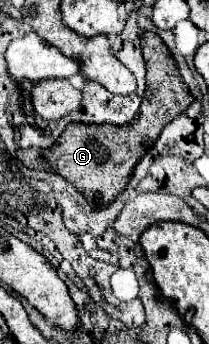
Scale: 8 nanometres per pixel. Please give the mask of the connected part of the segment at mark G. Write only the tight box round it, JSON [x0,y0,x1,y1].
[17,32,193,208]

